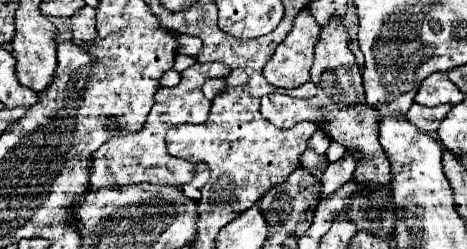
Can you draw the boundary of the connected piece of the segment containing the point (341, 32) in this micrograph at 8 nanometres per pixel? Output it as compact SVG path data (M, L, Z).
M331 20L329 26L321 28L321 40L315 46L315 64L311 68L311 82L317 86L317 96L309 100L291 98L285 94L267 94L261 100L261 114L279 128L291 128L297 122L311 120L329 138L351 150L361 150L361 160L355 170L355 180L365 188L385 186L391 180L391 164L379 146L377 132L377 110L367 106L361 82L361 70L349 50L345 26L339 20Z

